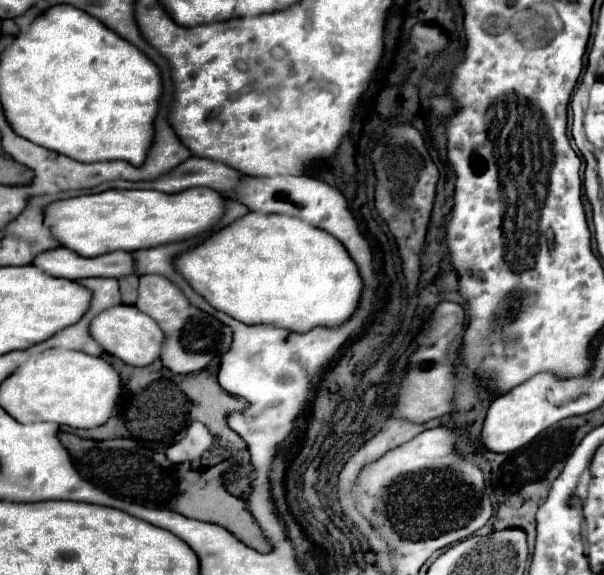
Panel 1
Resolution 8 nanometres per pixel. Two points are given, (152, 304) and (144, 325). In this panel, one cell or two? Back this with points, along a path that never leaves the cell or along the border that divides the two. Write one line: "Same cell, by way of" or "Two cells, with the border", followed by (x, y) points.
Two cells, with the border (135, 304), (143, 313), (152, 317), (163, 330), (164, 343), (162, 344), (160, 359)

